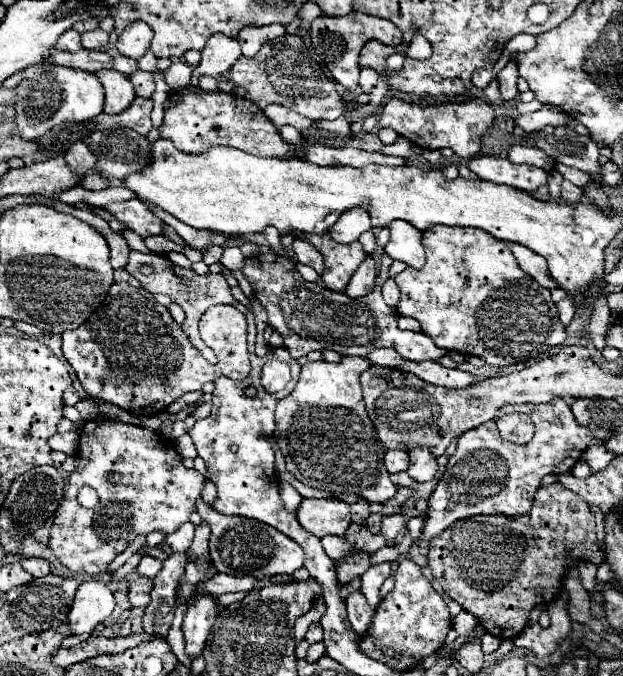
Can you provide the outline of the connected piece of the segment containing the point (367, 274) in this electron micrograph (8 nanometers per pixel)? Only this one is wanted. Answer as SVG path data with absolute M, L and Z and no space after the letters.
M368 256L360 266L358 270L354 272L352 276L352 282L348 284L348 288L344 290L346 296L350 298L360 298L360 296L366 296L372 292L374 288L374 278L376 278L376 262L372 260L372 256Z

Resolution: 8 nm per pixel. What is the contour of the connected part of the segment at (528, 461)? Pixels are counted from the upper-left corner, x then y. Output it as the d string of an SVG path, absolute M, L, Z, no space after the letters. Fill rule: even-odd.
M554 398L548 404L518 404L504 406L498 418L504 414L528 414L536 426L536 434L530 444L512 444L504 440L496 428L496 420L484 422L474 430L468 430L458 438L458 448L450 456L444 476L440 478L434 494L428 500L428 518L424 524L422 540L432 540L458 518L470 518L476 514L502 514L502 516L526 516L534 506L534 494L540 480L546 474L566 474L590 446L594 434L580 426L562 398Z

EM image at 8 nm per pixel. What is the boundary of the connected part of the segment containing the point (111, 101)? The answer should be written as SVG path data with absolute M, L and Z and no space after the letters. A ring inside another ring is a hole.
M100 70L100 72L96 72L96 76L104 86L104 94L106 94L104 112L106 114L120 114L136 98L132 82L126 76L122 76L120 72L116 72L116 70Z

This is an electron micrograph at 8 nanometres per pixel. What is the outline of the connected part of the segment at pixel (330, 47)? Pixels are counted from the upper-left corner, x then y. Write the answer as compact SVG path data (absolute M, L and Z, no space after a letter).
M352 12L348 16L318 16L312 26L310 26L310 38L314 50L320 54L336 82L346 86L348 90L358 90L358 56L362 46L371 39L376 39L389 46L397 46L402 43L403 37L401 30L392 22L384 18L374 18L366 14Z

